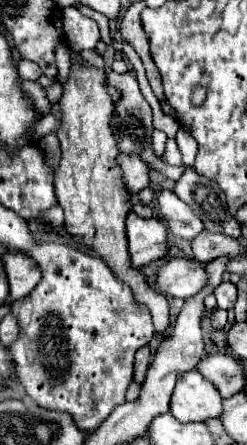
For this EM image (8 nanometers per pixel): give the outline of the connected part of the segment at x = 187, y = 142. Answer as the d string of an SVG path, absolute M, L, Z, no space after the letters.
M177 131L175 141L179 145L179 151L181 151L181 157L183 157L183 165L191 167L193 161L195 161L195 155L197 155L197 143L195 143L195 139L191 139L187 135L187 131Z

